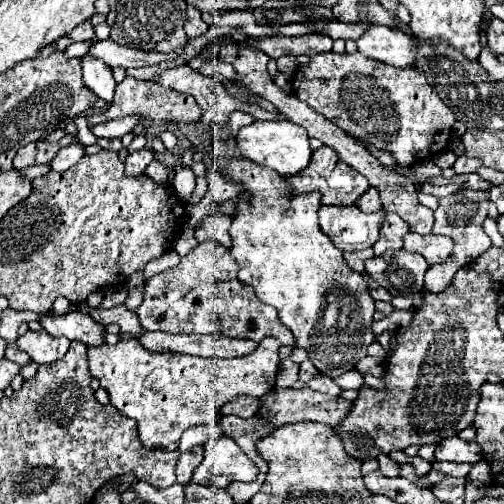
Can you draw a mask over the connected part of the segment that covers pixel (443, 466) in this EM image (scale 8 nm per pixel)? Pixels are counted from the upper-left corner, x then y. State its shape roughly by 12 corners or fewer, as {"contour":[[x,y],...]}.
{"contour":[[433,463],[447,477],[467,477],[471,465]]}

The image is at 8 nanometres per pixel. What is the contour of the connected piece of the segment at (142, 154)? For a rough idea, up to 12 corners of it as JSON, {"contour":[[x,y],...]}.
{"contour":[[151,149],[133,151],[125,159],[125,175],[137,177],[155,159]]}

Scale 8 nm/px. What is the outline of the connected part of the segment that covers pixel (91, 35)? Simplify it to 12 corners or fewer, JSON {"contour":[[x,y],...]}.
{"contour":[[85,21],[67,37],[73,41],[95,39],[93,25]]}

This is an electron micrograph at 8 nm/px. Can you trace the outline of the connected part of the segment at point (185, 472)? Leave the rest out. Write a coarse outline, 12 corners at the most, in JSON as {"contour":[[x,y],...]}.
{"contour":[[203,447],[181,453],[177,483],[187,485],[203,461]]}

